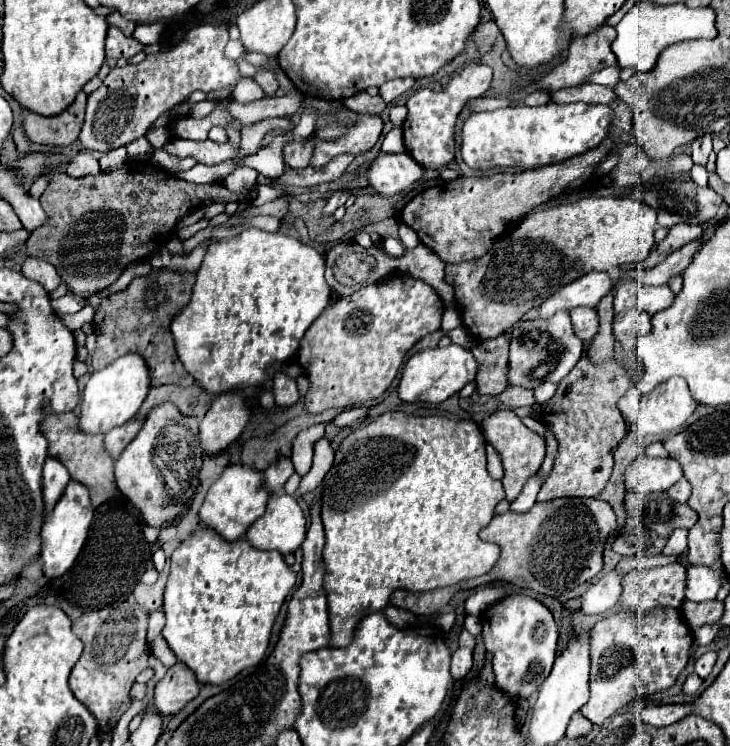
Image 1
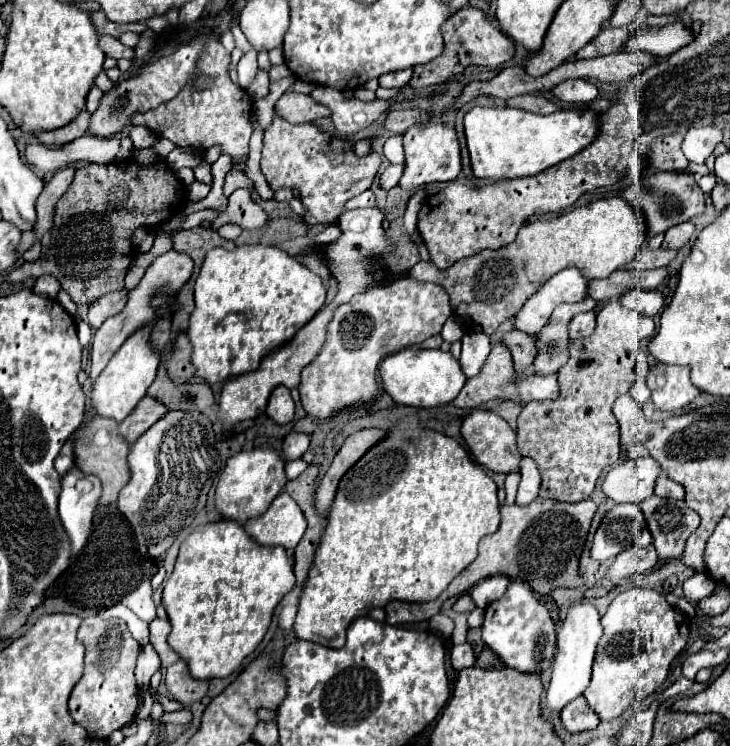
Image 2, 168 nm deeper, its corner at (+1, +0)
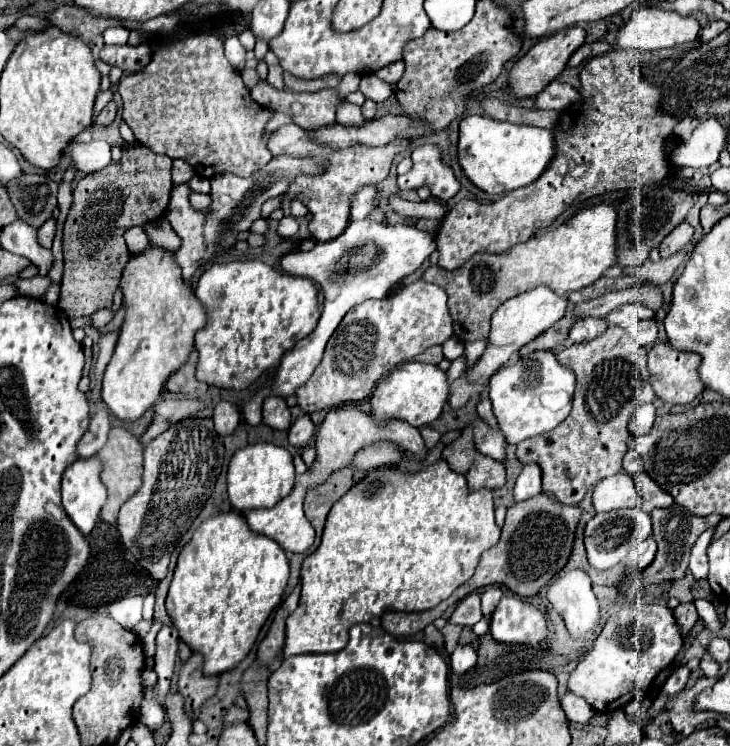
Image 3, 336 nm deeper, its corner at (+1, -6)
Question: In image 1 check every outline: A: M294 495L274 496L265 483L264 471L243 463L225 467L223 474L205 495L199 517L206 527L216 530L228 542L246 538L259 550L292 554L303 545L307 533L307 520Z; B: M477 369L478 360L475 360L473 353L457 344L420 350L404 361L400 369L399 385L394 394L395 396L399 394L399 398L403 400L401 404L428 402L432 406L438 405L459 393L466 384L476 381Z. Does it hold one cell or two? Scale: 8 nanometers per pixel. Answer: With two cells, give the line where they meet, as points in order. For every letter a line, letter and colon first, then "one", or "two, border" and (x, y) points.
A: two, border (271, 494), (266, 501), (264, 511), (246, 530), (245, 537)
B: one

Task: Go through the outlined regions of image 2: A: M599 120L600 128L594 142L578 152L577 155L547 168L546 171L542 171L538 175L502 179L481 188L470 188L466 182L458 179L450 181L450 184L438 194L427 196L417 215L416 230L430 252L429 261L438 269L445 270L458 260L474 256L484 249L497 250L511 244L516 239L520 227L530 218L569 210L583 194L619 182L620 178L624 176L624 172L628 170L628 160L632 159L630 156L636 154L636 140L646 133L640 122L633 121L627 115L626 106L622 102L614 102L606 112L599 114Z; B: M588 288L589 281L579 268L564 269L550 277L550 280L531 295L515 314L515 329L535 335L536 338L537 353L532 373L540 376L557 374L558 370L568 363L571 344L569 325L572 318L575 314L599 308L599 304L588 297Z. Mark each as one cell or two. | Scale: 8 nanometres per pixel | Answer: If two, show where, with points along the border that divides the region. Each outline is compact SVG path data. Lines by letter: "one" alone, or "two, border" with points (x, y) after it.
A: one
B: two, border (587, 297), (575, 302), (565, 301), (560, 303), (551, 312), (547, 321), (535, 335)

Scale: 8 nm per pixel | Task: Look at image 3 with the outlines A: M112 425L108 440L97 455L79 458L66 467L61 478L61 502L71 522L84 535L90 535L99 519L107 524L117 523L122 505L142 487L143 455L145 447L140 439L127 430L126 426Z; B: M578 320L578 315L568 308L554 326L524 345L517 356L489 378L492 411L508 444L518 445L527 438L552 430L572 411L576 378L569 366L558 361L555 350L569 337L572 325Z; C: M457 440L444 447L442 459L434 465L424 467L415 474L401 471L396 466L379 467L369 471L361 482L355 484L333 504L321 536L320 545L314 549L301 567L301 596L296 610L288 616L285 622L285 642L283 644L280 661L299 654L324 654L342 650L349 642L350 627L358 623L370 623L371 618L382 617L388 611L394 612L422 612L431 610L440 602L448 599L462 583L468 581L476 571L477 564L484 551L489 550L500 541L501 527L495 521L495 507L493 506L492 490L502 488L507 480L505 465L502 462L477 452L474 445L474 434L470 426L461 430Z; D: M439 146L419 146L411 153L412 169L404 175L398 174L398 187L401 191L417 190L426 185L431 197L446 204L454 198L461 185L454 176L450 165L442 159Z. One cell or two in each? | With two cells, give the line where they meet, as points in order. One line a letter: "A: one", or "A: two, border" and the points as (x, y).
A: two, border (96, 455), (103, 464), (100, 478), (106, 488), (106, 498), (101, 507), (100, 517)
B: two, border (554, 351), (552, 349), (536, 349), (530, 351), (525, 356), (518, 355)
C: two, border (442, 459), (466, 480), (467, 487), (470, 490), (485, 487), (491, 491)
D: one

